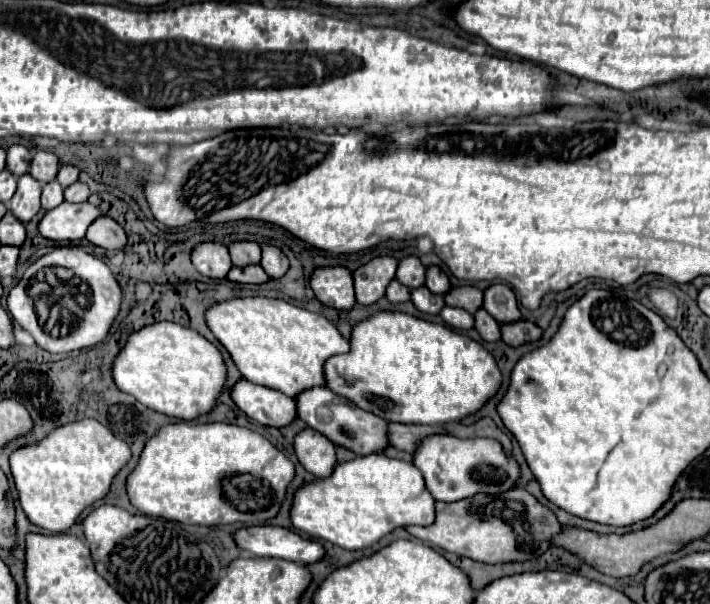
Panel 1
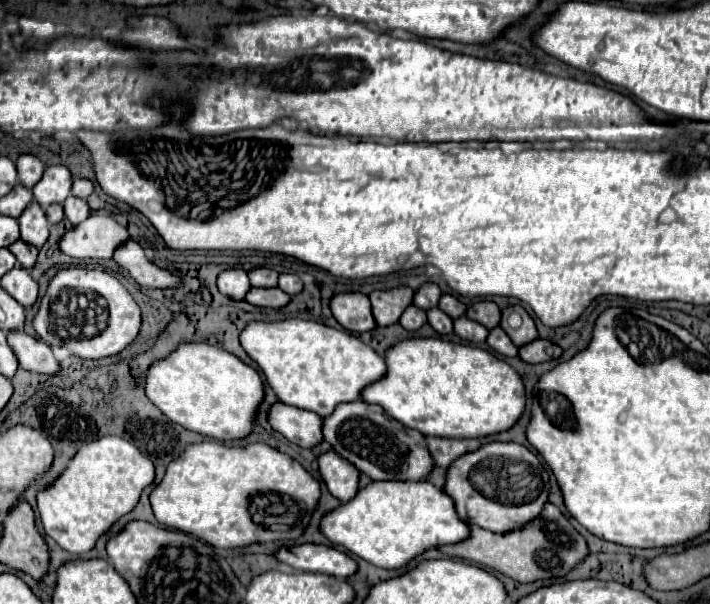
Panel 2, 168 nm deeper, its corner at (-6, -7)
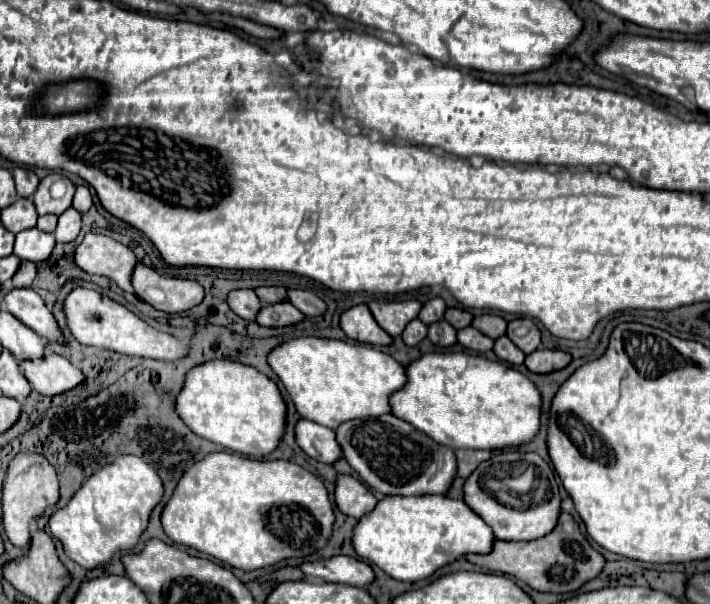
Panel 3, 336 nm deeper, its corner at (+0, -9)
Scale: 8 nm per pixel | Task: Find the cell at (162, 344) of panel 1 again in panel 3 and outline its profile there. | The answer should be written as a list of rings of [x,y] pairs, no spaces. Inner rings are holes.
[[[231,359],[205,361],[201,365],[193,367],[191,371],[187,371],[181,391],[175,395],[175,411],[181,417],[181,421],[195,435],[199,435],[207,441],[213,441],[239,455],[251,455],[257,459],[265,457],[267,453],[271,453],[277,447],[277,443],[283,435],[285,403],[283,403],[283,397],[281,397],[277,385],[269,377],[259,373],[257,369],[243,365],[239,361],[231,361]]]

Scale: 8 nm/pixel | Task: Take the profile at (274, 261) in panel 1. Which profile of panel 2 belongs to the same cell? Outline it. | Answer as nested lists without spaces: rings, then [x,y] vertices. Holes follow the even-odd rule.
[[[281,275],[279,277],[279,289],[287,295],[297,295],[303,291],[303,281],[297,275]]]

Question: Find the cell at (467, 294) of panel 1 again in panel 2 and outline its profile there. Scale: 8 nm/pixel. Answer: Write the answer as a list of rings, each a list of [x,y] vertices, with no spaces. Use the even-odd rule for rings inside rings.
[[[479,301],[467,309],[467,317],[481,325],[487,325],[487,329],[491,329],[491,327],[499,325],[501,309],[493,301]]]

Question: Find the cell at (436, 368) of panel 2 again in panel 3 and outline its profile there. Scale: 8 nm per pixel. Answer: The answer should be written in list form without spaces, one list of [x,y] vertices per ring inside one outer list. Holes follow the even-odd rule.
[[[431,351],[421,359],[411,361],[405,367],[407,381],[401,389],[393,391],[389,397],[391,413],[421,433],[429,435],[433,441],[451,449],[505,449],[527,443],[539,429],[541,417],[541,395],[537,387],[517,369],[491,361],[481,355],[469,355],[461,351]]]

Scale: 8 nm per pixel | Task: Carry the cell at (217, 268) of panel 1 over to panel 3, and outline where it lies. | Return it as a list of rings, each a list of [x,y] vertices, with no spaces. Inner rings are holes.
[[[235,289],[227,295],[227,303],[231,311],[235,311],[239,317],[253,321],[257,315],[257,309],[261,309],[261,301],[253,293],[253,289]]]

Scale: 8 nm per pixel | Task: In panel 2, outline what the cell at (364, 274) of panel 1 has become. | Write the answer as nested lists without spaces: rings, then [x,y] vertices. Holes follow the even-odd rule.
[[[397,287],[391,291],[373,291],[369,295],[373,317],[377,325],[389,327],[399,321],[399,315],[403,313],[403,307],[409,307],[413,303],[415,291],[409,287]]]

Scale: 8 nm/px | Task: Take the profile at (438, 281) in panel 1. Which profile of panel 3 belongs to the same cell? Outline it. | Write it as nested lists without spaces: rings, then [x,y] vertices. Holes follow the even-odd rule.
[[[447,309],[445,311],[445,319],[455,327],[455,329],[463,329],[467,325],[471,325],[471,313],[463,311],[463,309]]]

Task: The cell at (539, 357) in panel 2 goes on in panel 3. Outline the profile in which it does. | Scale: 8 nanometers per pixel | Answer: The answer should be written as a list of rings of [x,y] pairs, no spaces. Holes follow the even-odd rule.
[[[535,349],[525,357],[525,367],[533,373],[549,373],[555,369],[563,369],[571,361],[571,355],[559,349]]]

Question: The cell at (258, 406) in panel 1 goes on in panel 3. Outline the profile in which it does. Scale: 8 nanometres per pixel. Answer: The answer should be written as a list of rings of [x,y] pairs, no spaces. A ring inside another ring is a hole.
[[[299,419],[295,423],[295,441],[309,457],[317,461],[333,463],[341,457],[341,449],[335,441],[335,431],[309,419]]]

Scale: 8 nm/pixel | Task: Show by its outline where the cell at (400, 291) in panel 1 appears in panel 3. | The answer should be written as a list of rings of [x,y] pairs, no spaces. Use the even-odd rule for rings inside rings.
[[[413,319],[413,321],[409,321],[409,325],[405,327],[401,337],[407,345],[417,345],[425,335],[427,335],[427,325],[419,319]]]

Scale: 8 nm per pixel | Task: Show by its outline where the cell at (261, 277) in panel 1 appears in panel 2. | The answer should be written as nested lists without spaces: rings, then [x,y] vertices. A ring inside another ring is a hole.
[[[253,287],[247,293],[247,303],[257,305],[257,307],[273,307],[273,309],[281,309],[291,301],[291,297],[287,293],[283,293],[279,287],[275,289],[257,289]]]

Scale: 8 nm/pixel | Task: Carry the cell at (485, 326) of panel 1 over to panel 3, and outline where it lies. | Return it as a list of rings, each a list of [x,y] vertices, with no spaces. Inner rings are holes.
[[[505,335],[499,337],[499,339],[495,339],[493,353],[495,353],[499,359],[503,359],[503,361],[507,361],[507,363],[513,363],[513,365],[521,365],[523,359],[525,359],[525,353],[521,353],[521,349],[517,349],[517,347],[509,341],[509,337],[505,337]]]

